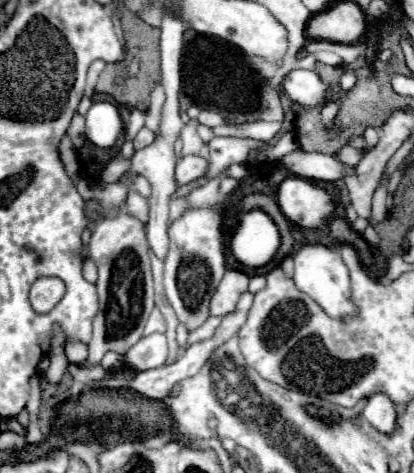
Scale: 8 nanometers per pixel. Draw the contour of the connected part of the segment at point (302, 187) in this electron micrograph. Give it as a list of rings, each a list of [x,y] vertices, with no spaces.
[[[290,176],[280,184],[278,206],[288,220],[302,228],[318,228],[334,212],[332,198],[300,176]]]

